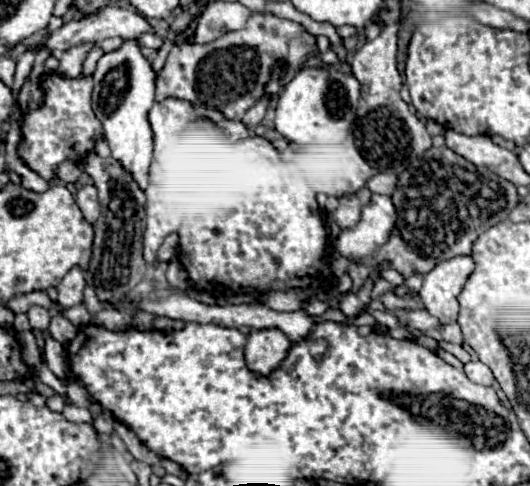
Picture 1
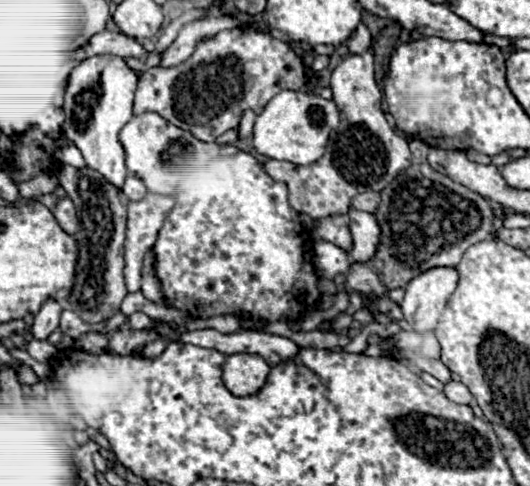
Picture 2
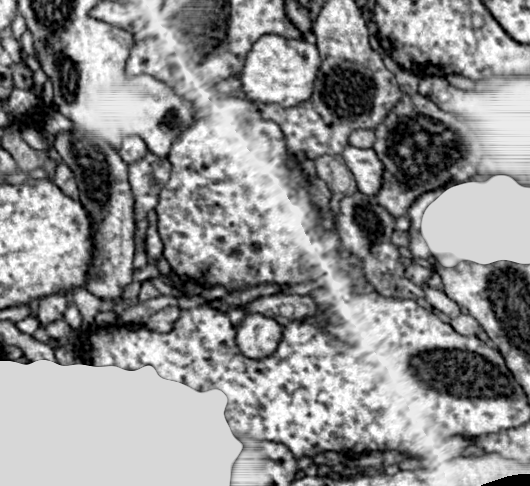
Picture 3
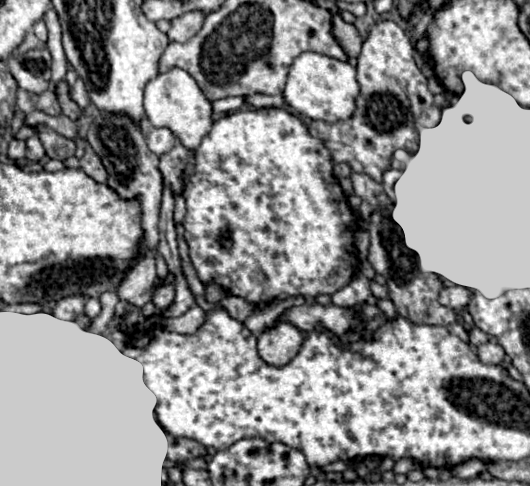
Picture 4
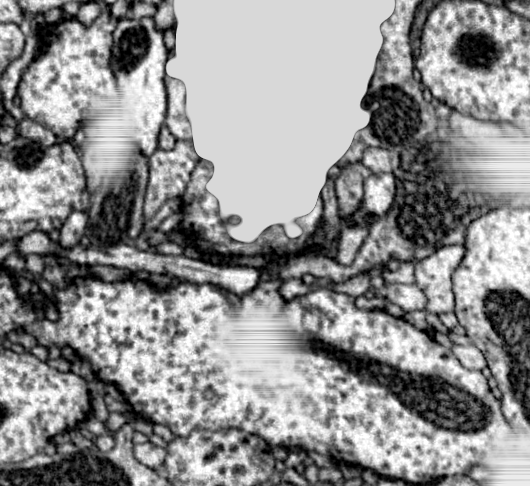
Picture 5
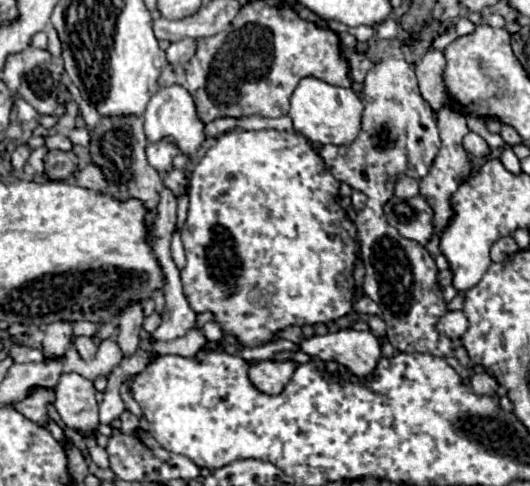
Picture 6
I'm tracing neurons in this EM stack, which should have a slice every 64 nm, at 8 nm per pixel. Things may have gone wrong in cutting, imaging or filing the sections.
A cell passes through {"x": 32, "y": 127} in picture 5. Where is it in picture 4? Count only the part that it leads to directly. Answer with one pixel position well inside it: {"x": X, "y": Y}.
{"x": 36, "y": 152}

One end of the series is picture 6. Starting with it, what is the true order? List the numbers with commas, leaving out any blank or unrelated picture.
6, 4, 3, 2, 1, 5

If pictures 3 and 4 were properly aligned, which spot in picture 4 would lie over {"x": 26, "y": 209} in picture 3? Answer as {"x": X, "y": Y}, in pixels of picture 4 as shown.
{"x": 52, "y": 199}

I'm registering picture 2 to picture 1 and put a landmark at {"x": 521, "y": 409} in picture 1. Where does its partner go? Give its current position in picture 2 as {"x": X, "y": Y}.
{"x": 499, "y": 426}

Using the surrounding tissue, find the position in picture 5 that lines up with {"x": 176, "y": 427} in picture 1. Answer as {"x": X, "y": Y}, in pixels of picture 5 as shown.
{"x": 164, "y": 387}

